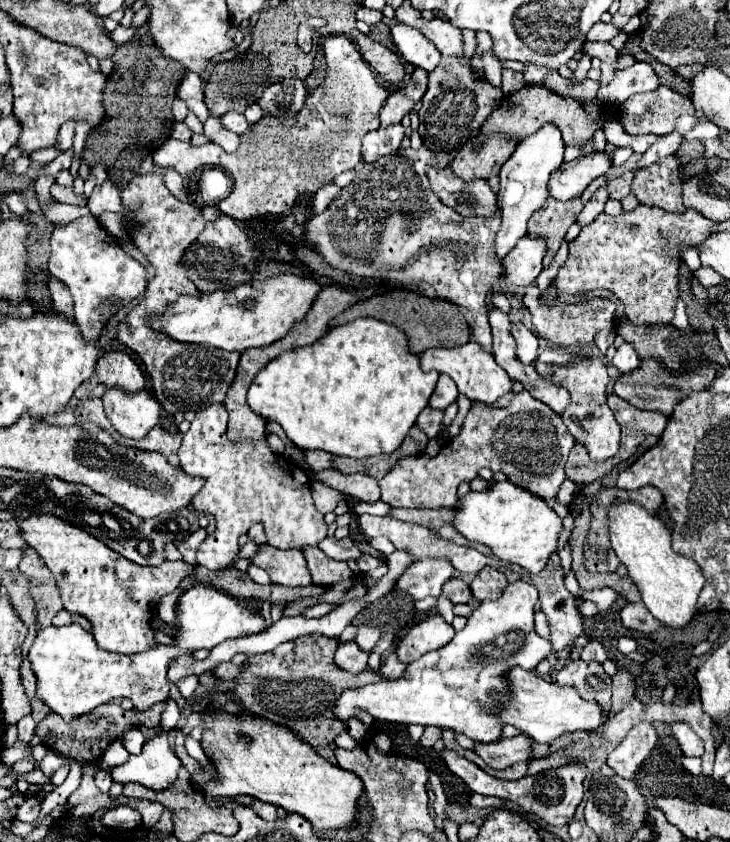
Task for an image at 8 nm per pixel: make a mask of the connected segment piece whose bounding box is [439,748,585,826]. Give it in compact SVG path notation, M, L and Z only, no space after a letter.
M443 748L439 754L441 754L443 762L447 764L447 768L453 774L457 774L473 792L513 800L523 810L537 814L539 818L543 818L547 824L553 824L553 826L565 826L573 818L573 814L575 814L575 810L577 810L577 806L583 798L585 768L581 764L563 766L563 768L557 768L557 770L547 770L547 772L541 772L537 776L525 776L521 780L499 780L499 778L493 778L487 772L483 772L477 764L469 762L467 758L461 758L455 752L449 752L447 748Z

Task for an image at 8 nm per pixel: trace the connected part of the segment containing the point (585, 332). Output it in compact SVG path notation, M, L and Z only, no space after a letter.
M531 284L525 288L525 298L523 298L525 308L531 312L533 326L539 336L555 342L557 346L585 346L591 344L595 334L603 328L609 328L609 322L615 318L615 304L607 298L593 298L589 302L579 302L579 304L555 304L547 306L541 302L539 286Z

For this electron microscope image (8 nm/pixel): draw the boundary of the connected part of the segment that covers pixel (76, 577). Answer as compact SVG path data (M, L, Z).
M33 514L31 518L17 522L29 546L33 546L51 568L65 608L85 616L93 624L93 636L99 648L119 654L135 654L155 644L151 618L155 616L157 600L163 594L173 592L195 566L189 566L183 560L165 560L161 566L133 564L89 532L69 526L53 514Z

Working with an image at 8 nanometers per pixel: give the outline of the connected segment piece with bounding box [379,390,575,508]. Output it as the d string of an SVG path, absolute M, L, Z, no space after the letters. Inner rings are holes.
M527 390L519 392L505 408L473 402L461 432L441 448L433 458L403 458L395 468L379 480L381 500L395 508L457 508L457 490L463 482L477 478L481 468L503 472L513 484L553 500L565 480L565 460L575 440L569 436L559 414L547 404L535 400Z

